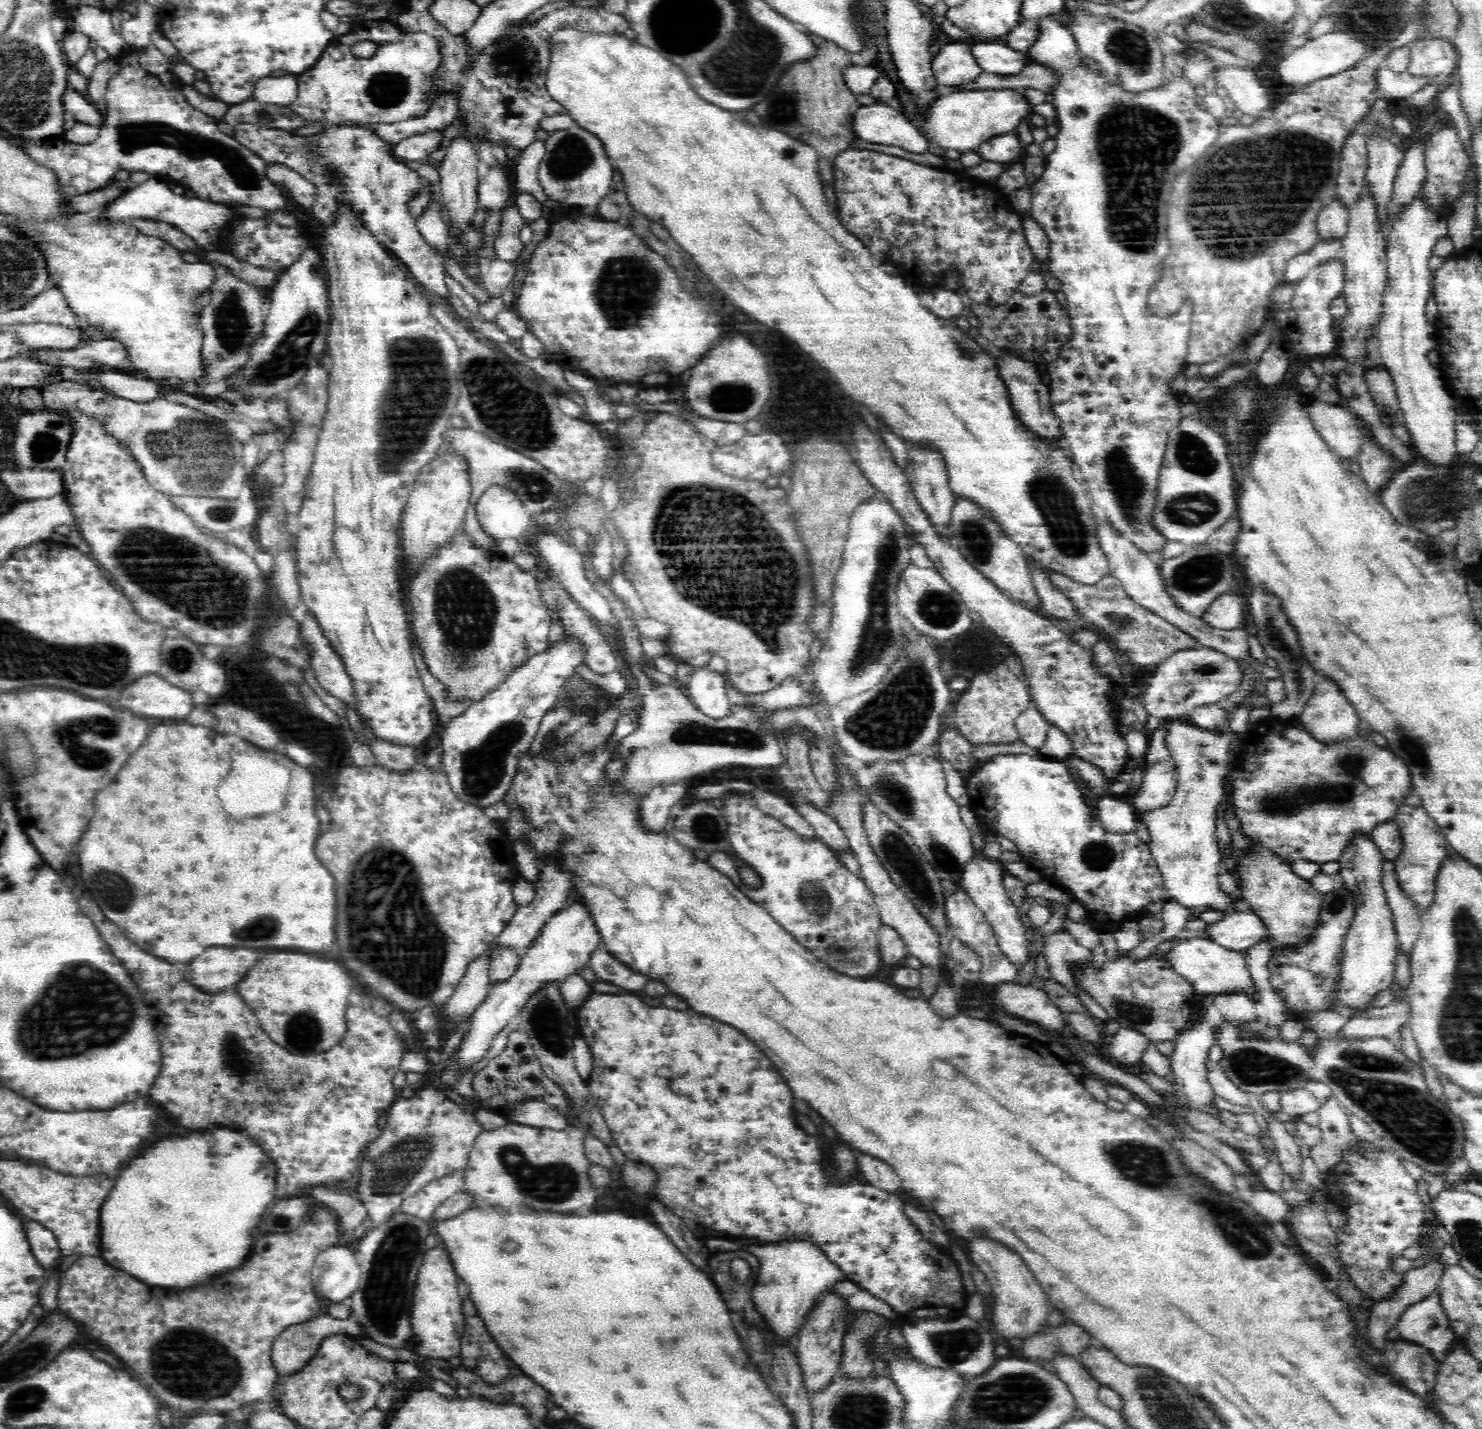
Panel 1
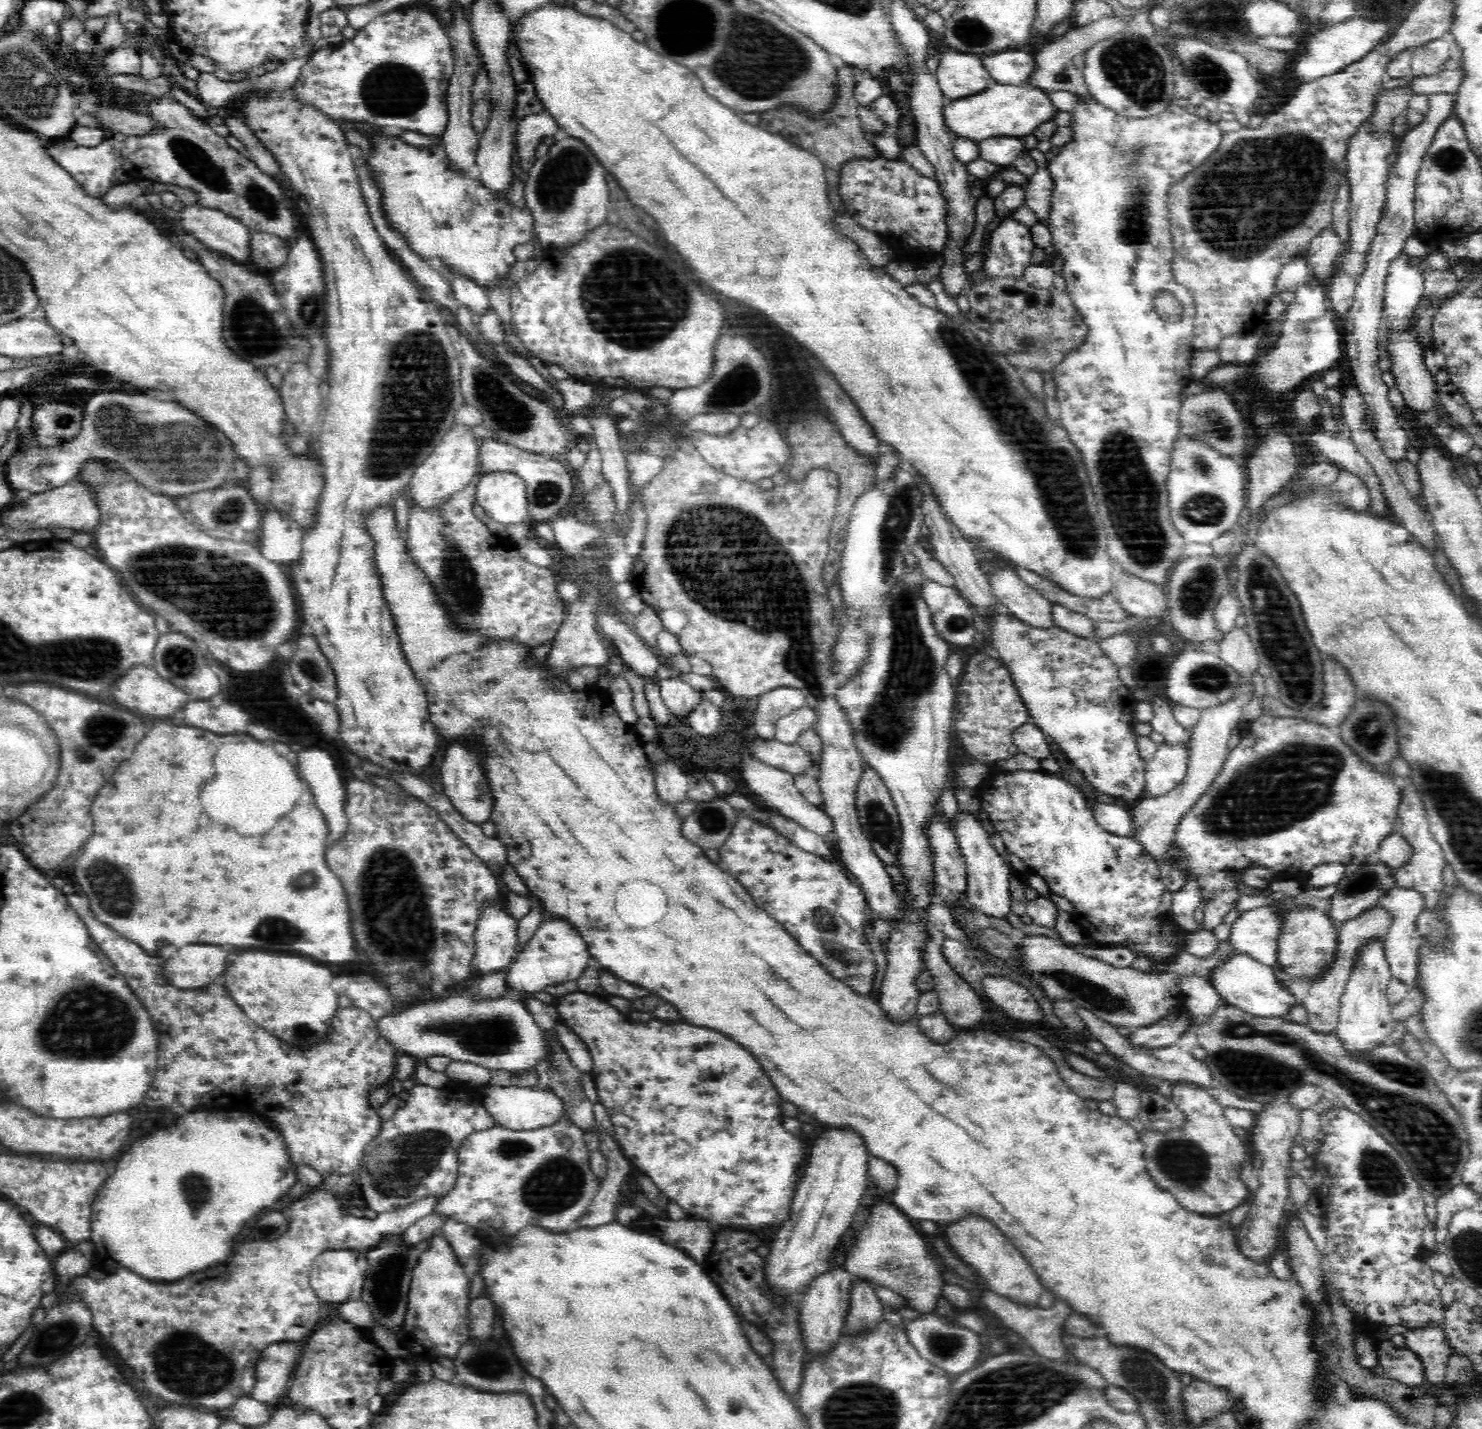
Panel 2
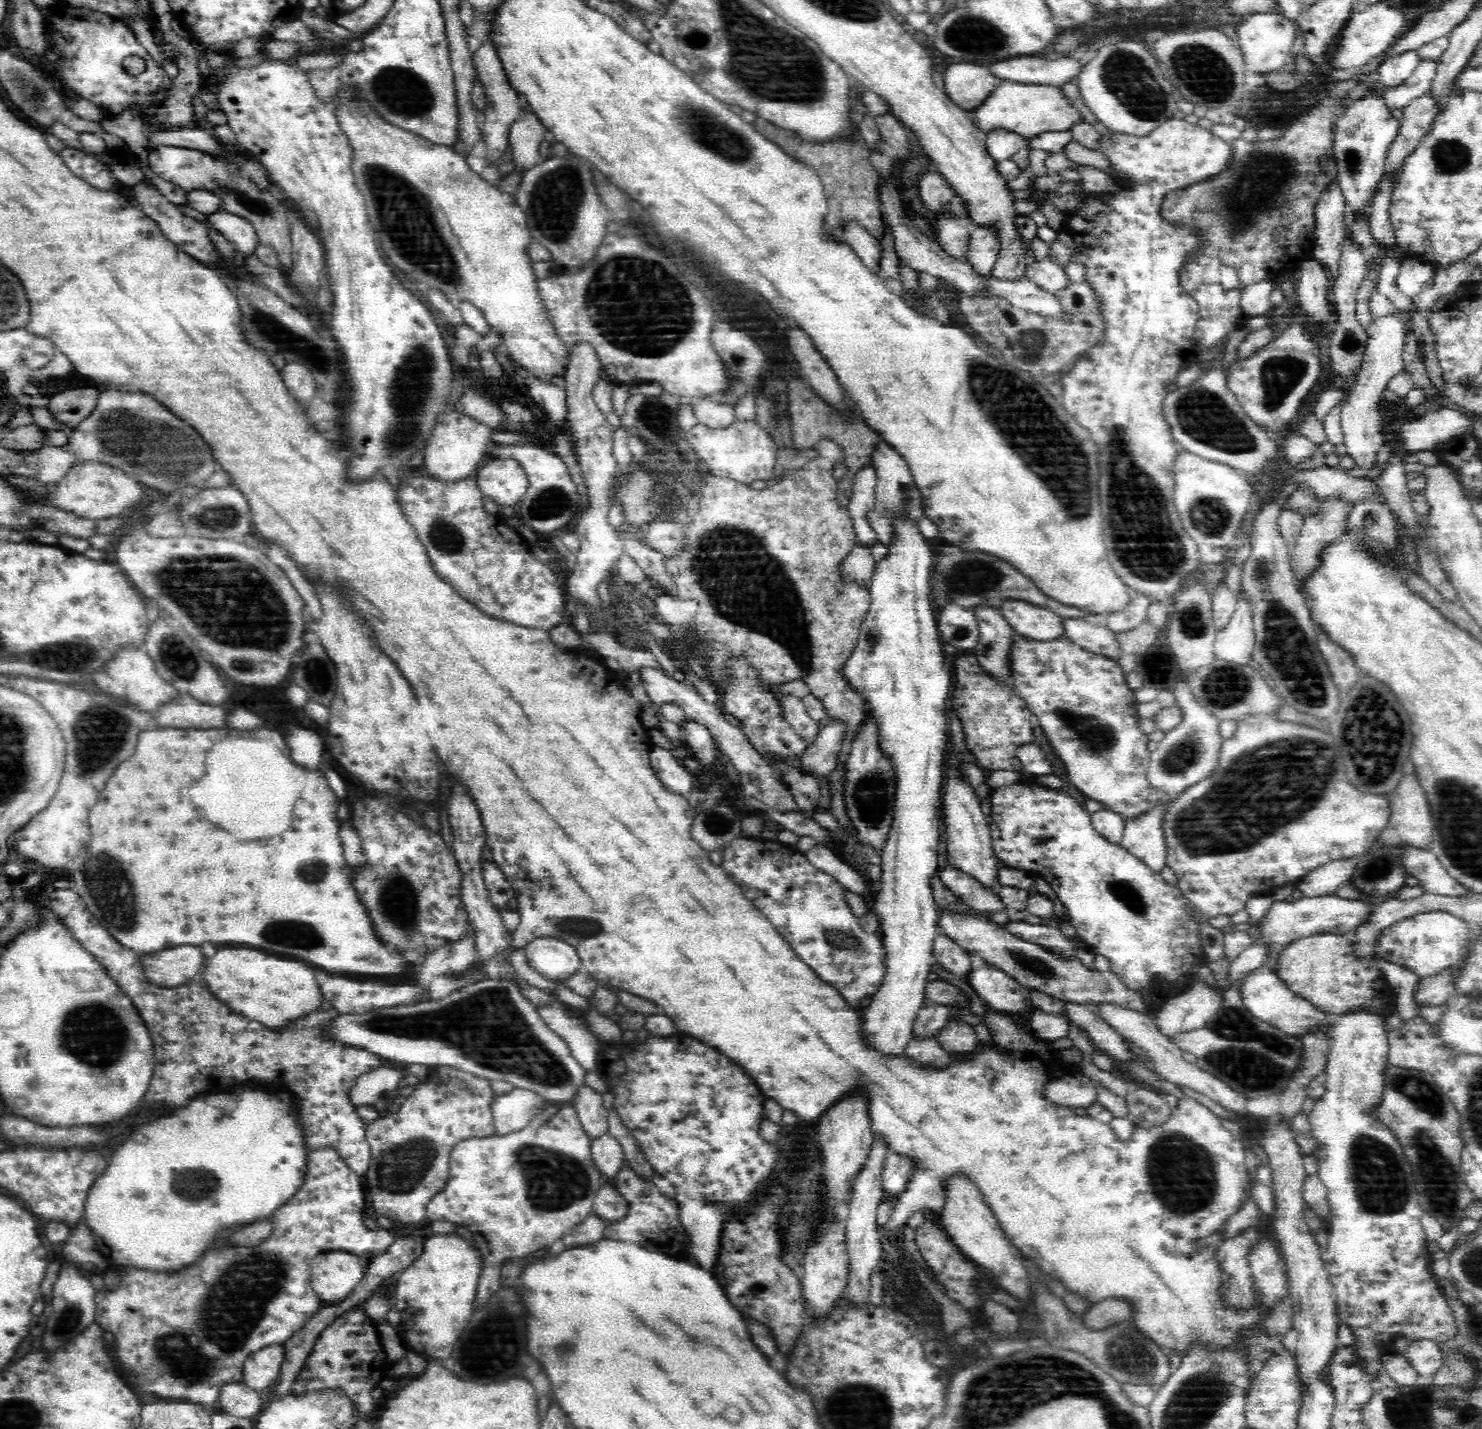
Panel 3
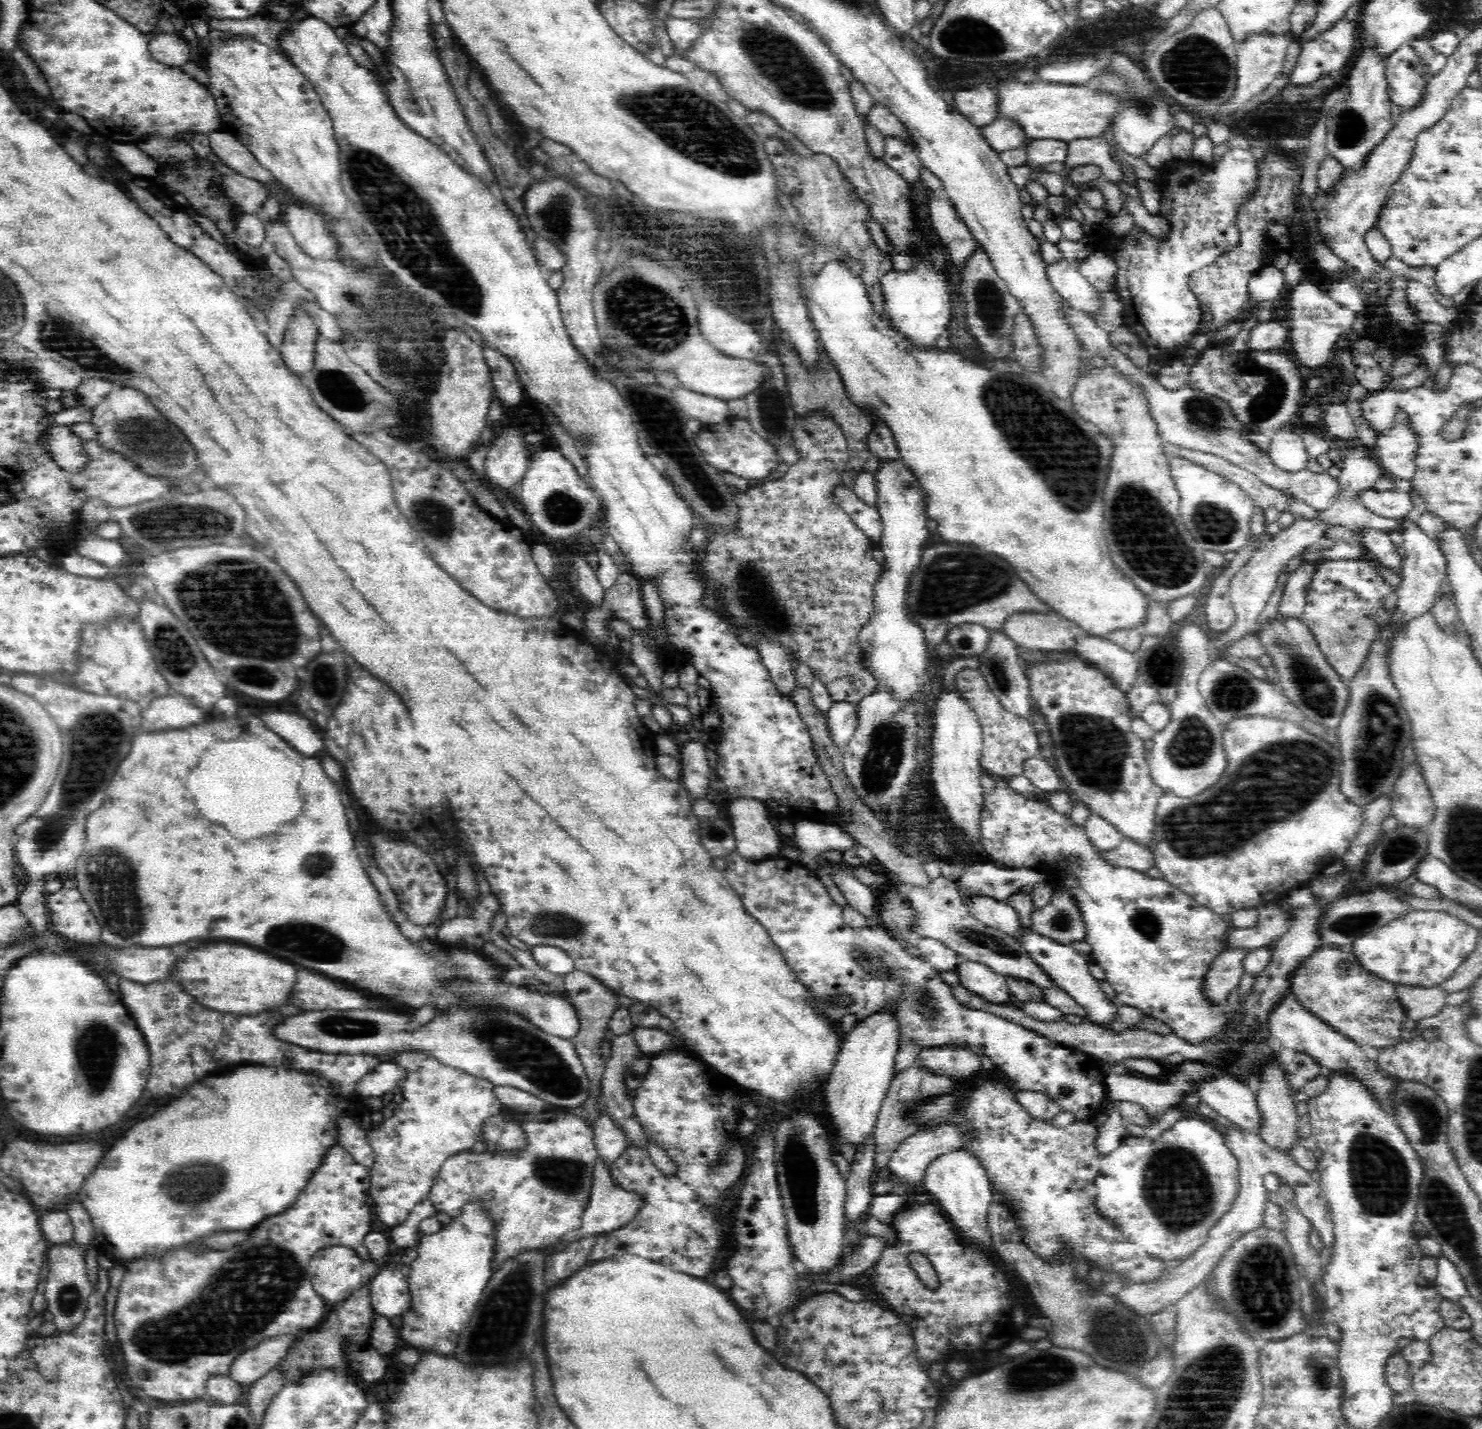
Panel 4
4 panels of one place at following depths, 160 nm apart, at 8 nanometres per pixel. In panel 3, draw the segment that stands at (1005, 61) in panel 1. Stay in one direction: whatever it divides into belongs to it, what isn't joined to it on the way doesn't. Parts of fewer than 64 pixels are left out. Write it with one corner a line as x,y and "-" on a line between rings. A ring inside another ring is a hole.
1064,56
1058,60
1044,58
1016,58
1006,62
996,62
990,66
990,72
998,78
1016,80
1025,84
1046,84
1056,87
1076,82
1084,72
1084,62
1078,58

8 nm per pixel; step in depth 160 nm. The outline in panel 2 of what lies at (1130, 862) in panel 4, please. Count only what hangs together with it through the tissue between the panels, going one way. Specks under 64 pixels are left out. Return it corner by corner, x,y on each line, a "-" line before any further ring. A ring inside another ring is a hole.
1244,691
1235,699
1214,709
1202,709
1198,722
1189,730
1191,739
1191,758
1185,779
1173,789
1157,796
1146,796
1130,814
1132,830
1130,837
1140,843
1150,859
1156,862
1171,861
1174,830
1186,813
1204,794
1204,790
1212,784
1216,778
1220,766
1224,762
1224,756
1228,753
1228,739
1231,730
1241,724
1241,709
1248,704
1252,692

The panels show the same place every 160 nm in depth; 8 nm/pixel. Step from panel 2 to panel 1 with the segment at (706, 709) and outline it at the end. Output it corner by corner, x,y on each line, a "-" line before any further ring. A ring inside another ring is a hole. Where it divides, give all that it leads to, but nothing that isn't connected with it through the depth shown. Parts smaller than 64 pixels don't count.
704,666
693,670
685,683
692,703
708,717
724,718
731,713
730,700
726,695
728,684
724,674

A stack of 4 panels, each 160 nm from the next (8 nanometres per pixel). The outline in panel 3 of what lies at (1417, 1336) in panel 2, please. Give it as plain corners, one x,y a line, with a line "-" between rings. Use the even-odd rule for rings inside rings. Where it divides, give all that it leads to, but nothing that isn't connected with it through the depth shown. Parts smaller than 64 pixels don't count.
1411,1341
1401,1352
1420,1375
1430,1376
1442,1364
1443,1352
1436,1341

